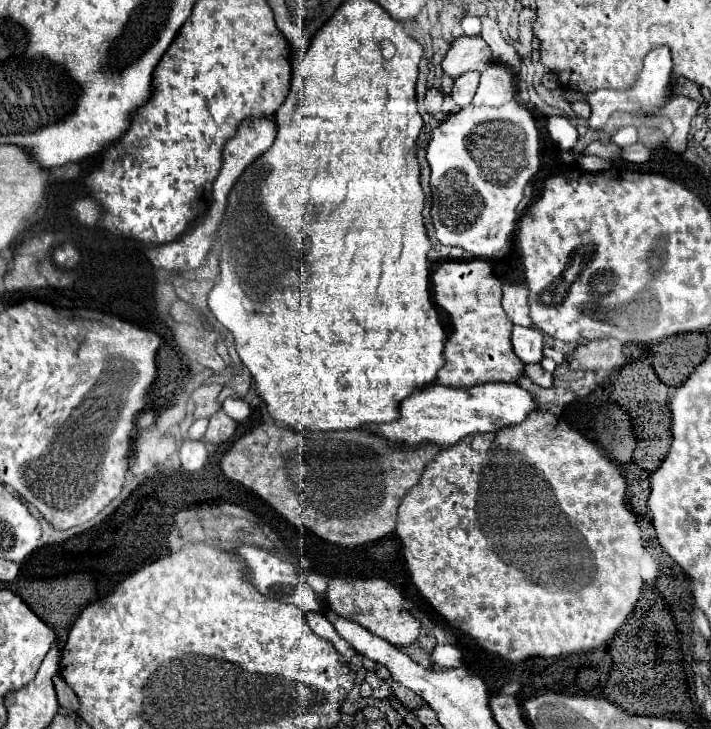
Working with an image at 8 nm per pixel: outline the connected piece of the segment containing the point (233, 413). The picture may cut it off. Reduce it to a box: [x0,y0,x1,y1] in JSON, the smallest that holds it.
[222,397,252,423]

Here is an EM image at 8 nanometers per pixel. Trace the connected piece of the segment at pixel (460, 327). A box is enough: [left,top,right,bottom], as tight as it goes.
[430,259,524,387]

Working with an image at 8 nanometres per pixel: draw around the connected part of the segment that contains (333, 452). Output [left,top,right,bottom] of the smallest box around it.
[222,423,440,549]

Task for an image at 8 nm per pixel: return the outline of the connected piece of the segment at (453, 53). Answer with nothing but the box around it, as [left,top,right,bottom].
[442,35,492,77]

